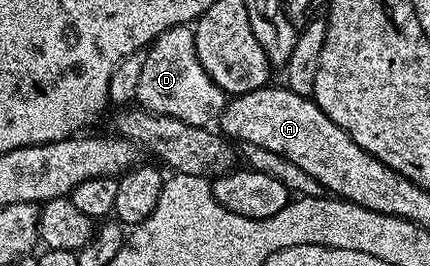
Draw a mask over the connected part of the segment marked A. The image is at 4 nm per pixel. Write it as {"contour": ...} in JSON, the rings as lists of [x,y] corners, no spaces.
{"contour":[[[269,84],[254,92],[237,94],[225,105],[218,119],[219,133],[229,140],[240,144],[258,144],[258,148],[266,148],[269,152],[278,152],[278,156],[286,156],[286,160],[294,160],[302,172],[314,176],[318,184],[322,184],[329,195],[362,205],[364,202],[364,156],[366,151],[358,148],[354,140],[312,98],[303,98],[283,85]]]}

